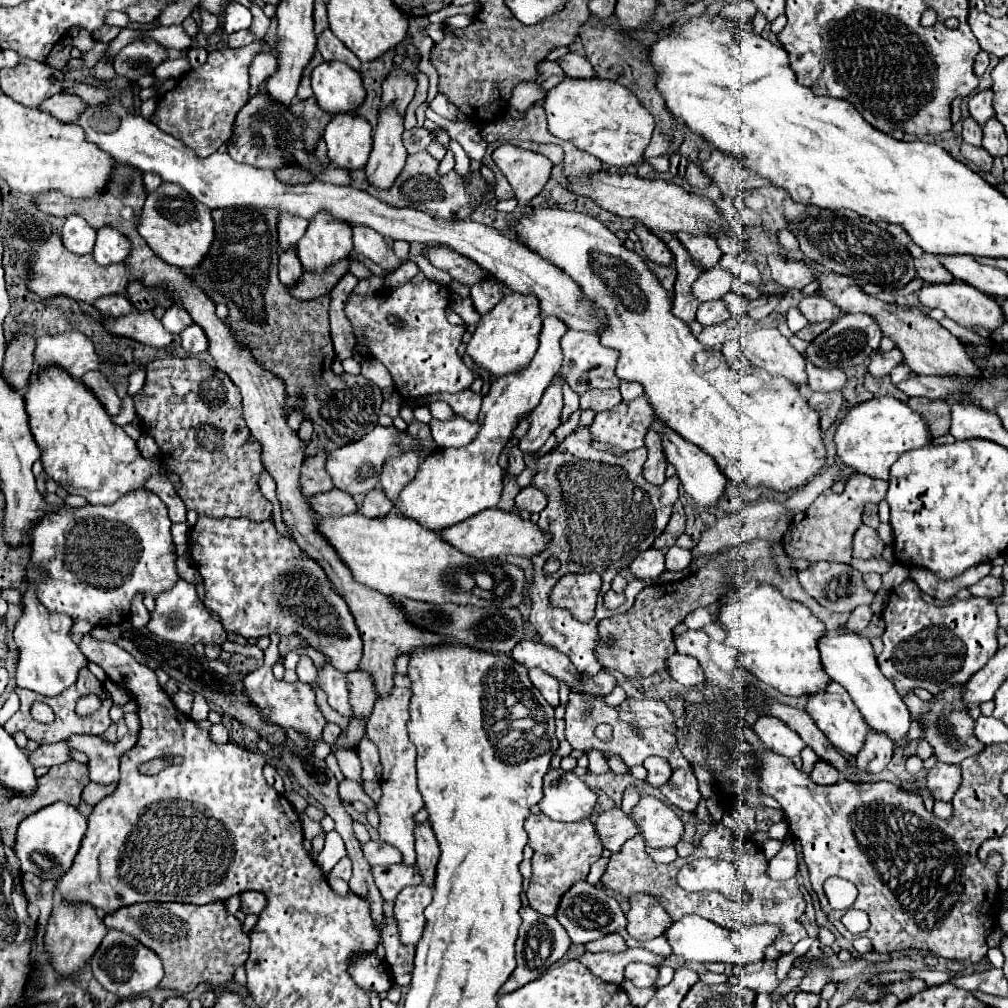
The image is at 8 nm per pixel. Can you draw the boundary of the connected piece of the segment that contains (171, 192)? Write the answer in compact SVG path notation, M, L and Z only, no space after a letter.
M163 182L155 192L147 194L137 232L163 262L177 268L195 268L213 242L213 218L211 210L193 200L193 196L189 196L183 188Z

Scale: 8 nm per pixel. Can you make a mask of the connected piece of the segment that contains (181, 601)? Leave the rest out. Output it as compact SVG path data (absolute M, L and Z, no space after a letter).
M179 580L169 592L161 592L161 596L155 598L155 608L149 612L149 622L147 628L149 632L153 632L155 636L161 636L169 642L177 642L177 644L223 644L227 642L227 632L223 630L223 626L211 618L211 614L205 610L203 602L199 600L195 586Z

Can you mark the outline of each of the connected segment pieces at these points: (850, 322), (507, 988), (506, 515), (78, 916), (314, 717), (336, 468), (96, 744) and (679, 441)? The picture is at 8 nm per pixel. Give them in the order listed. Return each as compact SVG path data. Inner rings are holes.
M845 314L807 346L805 356L809 356L809 360L817 366L845 370L865 362L879 348L879 342L881 342L881 328L877 328L877 320L873 320L873 316Z
M525 906L519 910L523 924L519 928L519 938L517 938L517 968L513 970L513 974L509 976L509 980L501 986L499 994L509 994L533 980L537 980L543 974L543 956L541 956L541 948L545 946L545 970L549 966L553 966L557 960L561 960L565 956L565 952L571 946L571 940L565 932L565 928L559 924L557 918L553 916L543 916L539 912L535 912L531 906Z
M489 508L489 512L479 512L477 516L471 516L469 520L455 524L453 528L441 530L441 538L445 538L455 548L475 558L499 558L499 556L509 556L509 554L533 558L541 550L545 550L547 544L551 542L551 534L543 532L537 524L523 520L515 512L503 512L499 508Z
M61 902L57 908L53 908L53 912L49 916L47 936L45 936L45 950L49 952L53 966L59 974L63 974L63 976L75 974L79 968L83 968L89 962L89 958L97 950L97 944L103 940L101 922L103 920L97 916L97 912L91 904Z
M257 668L253 670L245 680L243 680L243 688L245 688L245 696L249 696L249 702L259 706L263 710L263 718L271 724L277 724L281 728L293 728L299 734L305 734L311 744L315 746L321 740L321 732L327 724L325 716L321 714L321 710L317 708L315 702L315 692L309 684L301 684L301 682L279 682L273 676L271 668Z
M375 426L369 434L365 434L361 440L353 442L353 444L345 444L341 448L335 448L333 452L327 454L327 462L325 462L325 470L329 472L333 486L357 496L357 494L367 494L369 490L373 490L379 484L379 474L381 474L381 466L387 458L397 456L405 450L413 450L417 452L417 442L407 434L407 432L399 432L393 426L383 428L383 426Z
M127 733L115 744L105 742L99 736L71 736L67 744L89 756L89 778L97 784L109 784L119 780L119 760L137 742L137 733Z
M653 418L651 428L661 436L665 460L667 460L667 464L673 464L673 466L675 466L677 476L679 476L681 486L685 488L685 492L687 492L697 504L707 506L707 508L713 508L713 506L719 502L719 498L723 496L725 486L727 486L727 478L721 474L721 470L717 468L715 460L713 460L709 454L705 454L701 448L697 448L695 444L687 442L685 438L681 438L677 432L671 432L671 428L667 428L663 422L657 422L657 418Z

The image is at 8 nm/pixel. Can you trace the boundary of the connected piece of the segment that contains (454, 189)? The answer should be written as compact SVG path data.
M427 152L411 154L407 158L403 172L399 174L399 178L395 180L395 184L389 190L375 190L371 186L367 190L369 190L369 194L377 196L379 200L383 200L389 206L417 208L417 210L433 216L433 218L443 218L443 220L465 220L465 218L469 218L471 212L483 202L483 196L487 194L483 176L479 172L473 172L471 182L459 178L455 172L449 172L447 176L439 176L437 166L439 166L439 162Z

